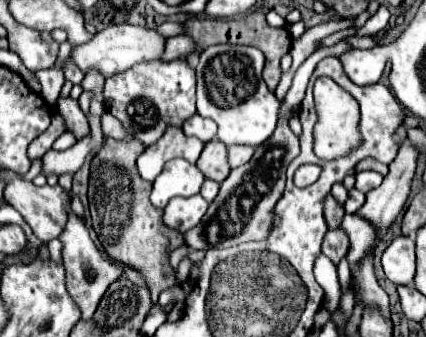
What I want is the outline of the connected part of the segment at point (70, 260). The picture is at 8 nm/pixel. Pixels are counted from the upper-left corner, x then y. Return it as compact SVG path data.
M68 212L68 222L62 228L62 234L58 236L58 240L62 242L62 258L64 258L64 268L66 268L66 288L68 288L70 296L74 298L74 302L80 306L82 318L86 320L94 314L98 300L102 298L106 288L122 276L122 270L118 268L118 264L114 260L110 260L106 254L98 252L96 244L92 242L92 238L88 234L84 220L80 216L76 216L74 212Z

